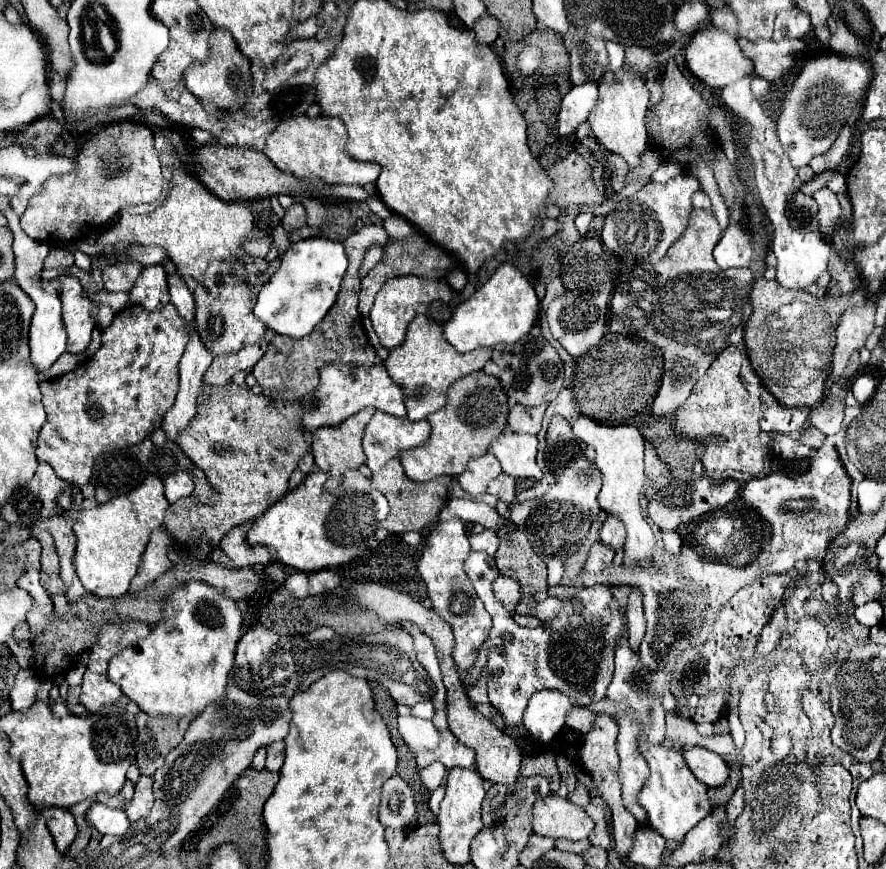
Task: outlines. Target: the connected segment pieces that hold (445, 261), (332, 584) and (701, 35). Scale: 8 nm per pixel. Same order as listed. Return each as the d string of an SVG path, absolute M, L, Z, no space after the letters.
M417 232L413 238L405 238L403 242L401 240L389 242L389 250L385 252L383 260L377 262L368 275L361 280L359 312L363 316L369 316L369 310L371 310L373 300L375 300L375 294L381 290L381 286L389 278L403 276L403 274L415 274L415 276L421 276L421 278L443 278L449 272L449 268L453 268L455 264L457 264L457 260L451 254L445 254L443 248L439 248L431 238L427 238L421 232Z
M323 570L323 572L313 572L309 574L309 594L315 596L315 594L323 594L323 592L329 592L333 588L337 588L339 584L343 582L341 576L337 576L335 572L331 570Z
M707 26L703 30L699 30L693 40L689 42L687 50L685 50L685 58L687 58L687 66L689 70L703 80L707 86L711 88L723 88L731 82L735 82L737 78L749 76L753 74L753 64L751 60L743 54L743 50L739 48L737 40L731 38L727 32L715 28L715 26Z

